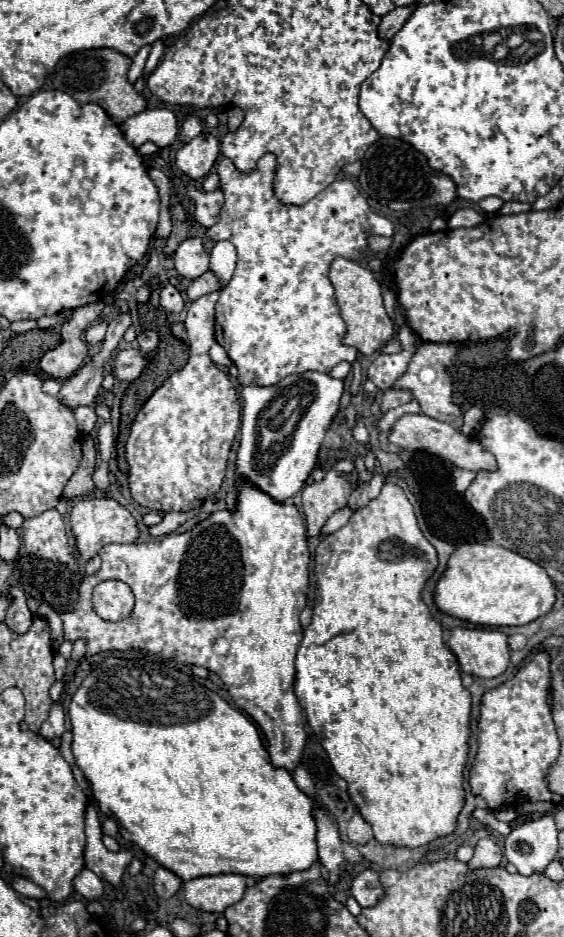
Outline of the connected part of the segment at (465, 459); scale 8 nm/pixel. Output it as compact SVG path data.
M404 415L402 419L398 419L390 431L390 441L408 451L424 449L428 453L434 453L434 455L454 463L454 467L460 467L460 469L466 469L472 473L496 471L496 457L490 451L484 451L484 447L474 437L468 437L468 435L460 433L458 429L454 429L450 423L442 423L428 415Z

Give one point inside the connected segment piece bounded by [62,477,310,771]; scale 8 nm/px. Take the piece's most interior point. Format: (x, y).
(238, 580)

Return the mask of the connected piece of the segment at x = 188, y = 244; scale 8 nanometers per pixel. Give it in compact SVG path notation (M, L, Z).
M192 237L180 243L178 251L174 253L174 269L184 279L196 279L208 271L210 255L206 253L202 239Z

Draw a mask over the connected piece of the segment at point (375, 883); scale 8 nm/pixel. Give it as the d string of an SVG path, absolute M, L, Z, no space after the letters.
M376 869L362 871L352 883L352 895L356 897L360 907L374 907L384 897L380 873Z

